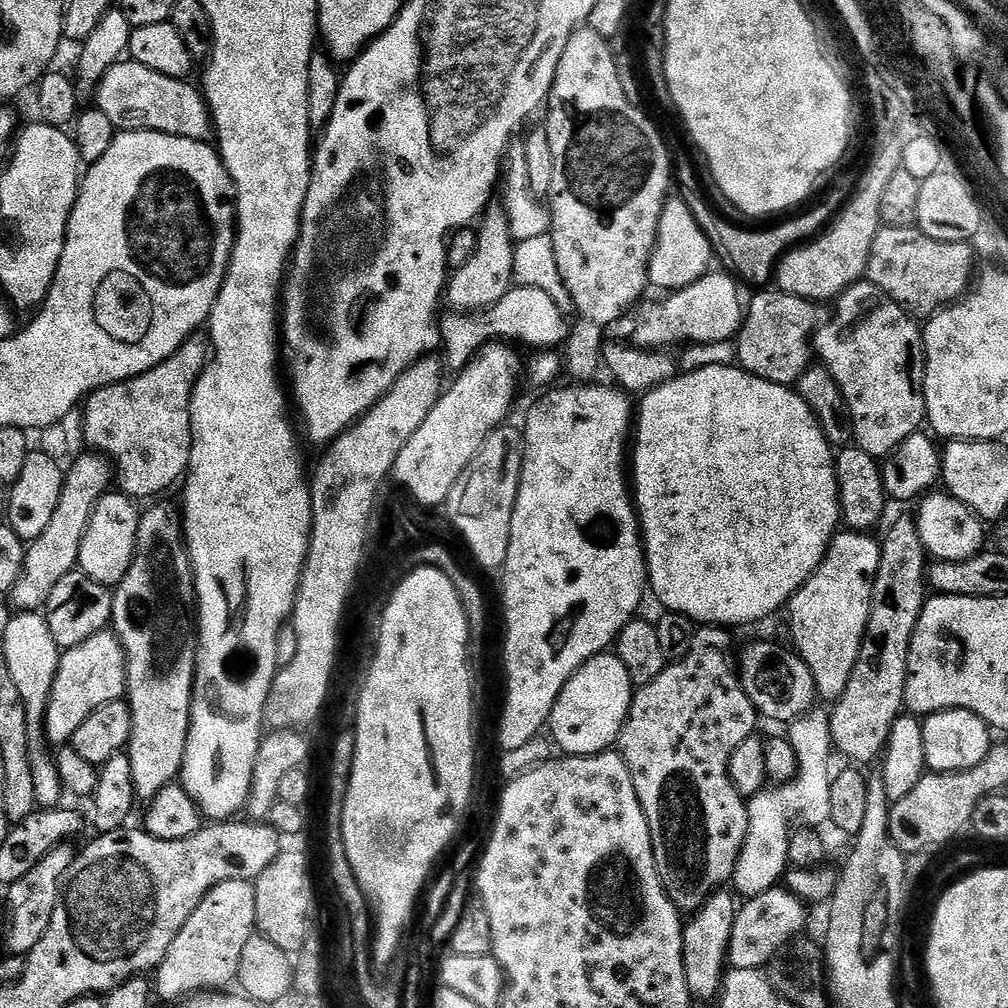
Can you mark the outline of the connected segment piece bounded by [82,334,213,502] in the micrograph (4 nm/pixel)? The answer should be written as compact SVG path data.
M194 334L182 347L176 351L170 358L166 358L158 366L154 366L150 370L146 370L142 374L138 374L129 380L123 380L117 384L111 384L105 388L99 388L97 392L91 393L83 401L82 413L84 412L84 436L82 432L82 440L85 440L89 449L95 450L102 456L109 457L114 465L114 476L118 481L119 491L125 496L131 496L137 501L144 502L147 496L156 496L159 492L164 492L167 488L172 488L176 483L179 485L185 479L188 466L192 462L192 391L196 389L198 378L204 372L205 366L212 355L212 345L209 337L204 334Z

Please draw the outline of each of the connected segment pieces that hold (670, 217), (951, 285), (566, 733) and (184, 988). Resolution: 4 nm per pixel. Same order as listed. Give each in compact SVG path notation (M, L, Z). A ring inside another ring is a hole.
M670 198L658 222L658 238L648 263L648 282L653 289L661 288L661 293L680 292L683 288L694 286L702 277L713 271L714 253L706 234L702 234L702 226L694 218L690 206L679 198Z
M881 227L880 233L874 238L874 246L870 246L866 280L876 285L909 316L931 318L941 308L964 299L970 288L972 267L976 260L978 253L971 243L951 244L935 240L917 227Z
M601 654L590 658L566 682L556 700L550 721L550 732L561 753L570 756L593 756L607 752L620 739L620 731L632 709L634 685L630 670L622 666L615 654Z
M227 880L214 886L190 914L186 926L174 938L166 958L154 972L154 992L164 1000L183 1001L204 991L224 990L240 975L246 942L257 935L256 885L250 880Z

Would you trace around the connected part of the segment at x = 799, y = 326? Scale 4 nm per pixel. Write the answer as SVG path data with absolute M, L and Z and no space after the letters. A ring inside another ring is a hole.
M760 290L756 297L752 301L747 301L746 311L744 313L744 322L740 325L740 330L738 335L735 337L734 343L736 346L736 359L738 361L739 367L743 368L745 372L754 374L758 378L762 378L766 382L774 382L775 384L782 384L785 386L795 385L802 378L802 374L807 368L813 363L814 360L814 337L816 335L816 329L820 327L822 323L822 317L820 317L820 312L815 303L806 298L798 298L794 294L786 294L779 290L773 290L773 292L764 292L768 290Z

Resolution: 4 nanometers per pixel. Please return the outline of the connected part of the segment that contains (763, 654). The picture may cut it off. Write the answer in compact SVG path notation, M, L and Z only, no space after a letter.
M768 640L746 645L740 656L738 652L738 675L757 713L763 719L765 716L768 720L777 720L781 726L787 726L805 716L817 703L814 674L810 674L810 666L806 666L806 662L791 647L783 648Z

